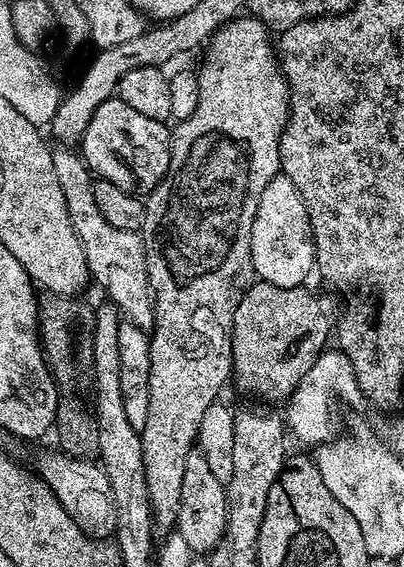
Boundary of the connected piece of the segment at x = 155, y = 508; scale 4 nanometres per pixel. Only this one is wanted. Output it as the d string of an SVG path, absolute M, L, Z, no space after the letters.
M236 16L225 25L218 27L210 35L201 58L201 68L196 71L199 82L199 102L195 112L191 116L178 121L171 134L171 145L169 147L169 167L159 185L148 191L144 199L145 215L140 228L142 242L145 243L145 259L147 260L147 272L149 273L149 288L153 296L153 329L149 339L151 348L151 405L147 412L147 424L139 431L141 435L141 447L143 448L143 468L147 476L147 496L151 500L151 512L153 513L153 529L158 535L164 536L177 525L177 513L179 512L179 500L183 492L183 468L187 468L187 456L194 453L195 439L199 432L199 420L203 420L203 412L211 403L222 397L221 389L225 381L230 381L233 373L233 321L235 320L235 308L239 308L239 300L247 292L247 288L253 285L255 275L253 273L253 261L251 260L251 224L255 220L255 208L259 204L259 196L269 181L279 173L281 169L281 157L279 156L279 144L281 143L281 131L285 121L289 119L289 85L281 75L279 59L275 53L274 43L269 42L270 27L258 18L252 16Z

